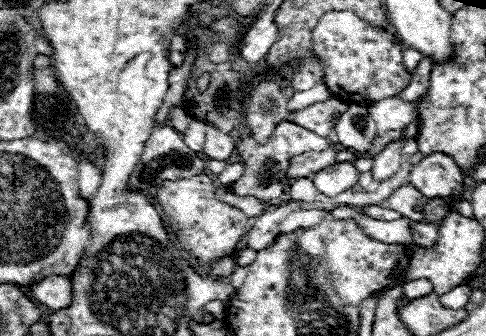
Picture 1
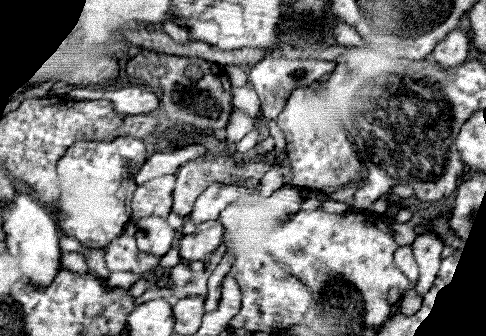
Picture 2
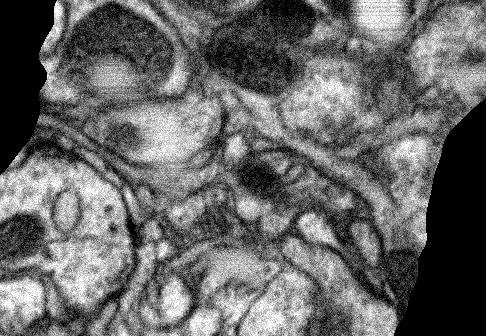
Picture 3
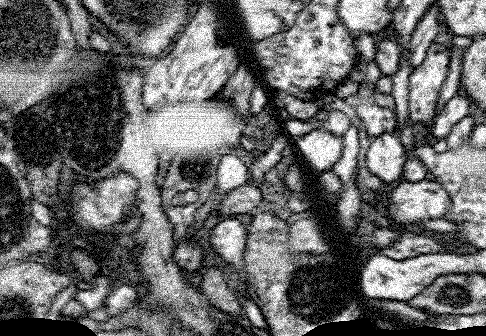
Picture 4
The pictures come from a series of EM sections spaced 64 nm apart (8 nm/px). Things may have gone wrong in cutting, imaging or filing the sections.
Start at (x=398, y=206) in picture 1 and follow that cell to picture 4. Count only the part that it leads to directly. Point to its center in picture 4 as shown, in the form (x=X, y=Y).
(x=377, y=121)

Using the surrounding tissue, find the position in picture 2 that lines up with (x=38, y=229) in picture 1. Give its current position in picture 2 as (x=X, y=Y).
(x=403, y=12)

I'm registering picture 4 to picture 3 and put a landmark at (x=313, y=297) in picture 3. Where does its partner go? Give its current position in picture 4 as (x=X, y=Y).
(x=302, y=257)

